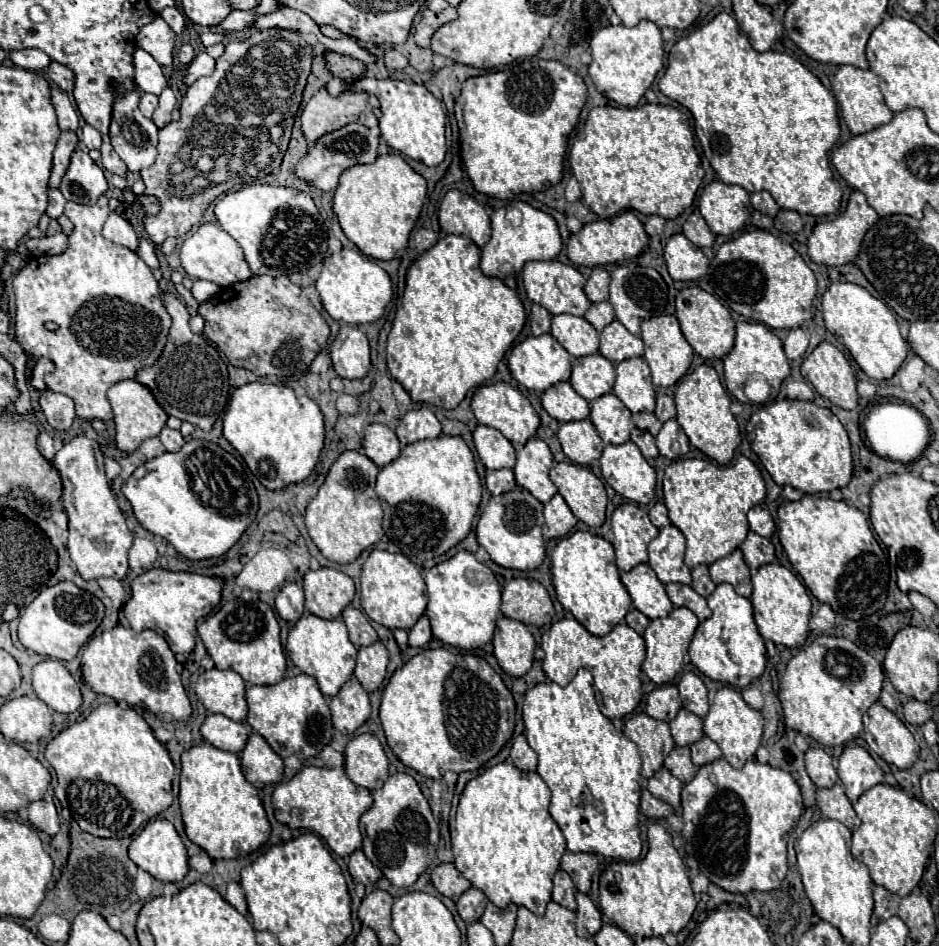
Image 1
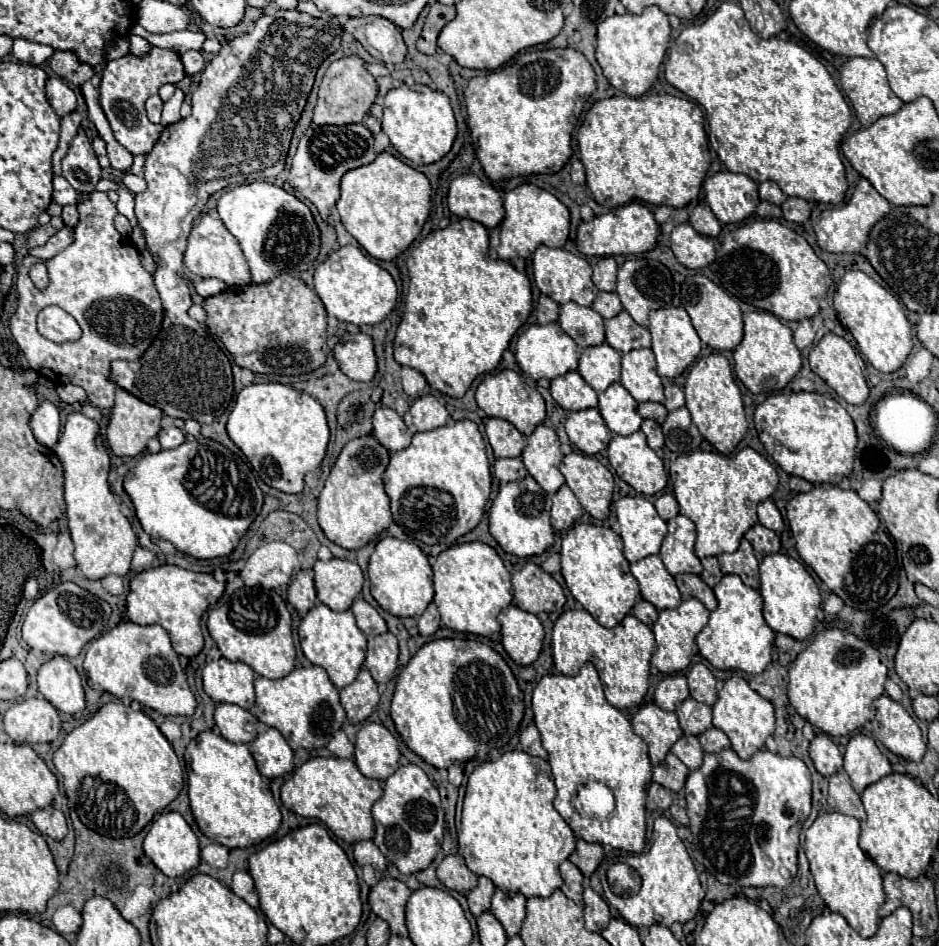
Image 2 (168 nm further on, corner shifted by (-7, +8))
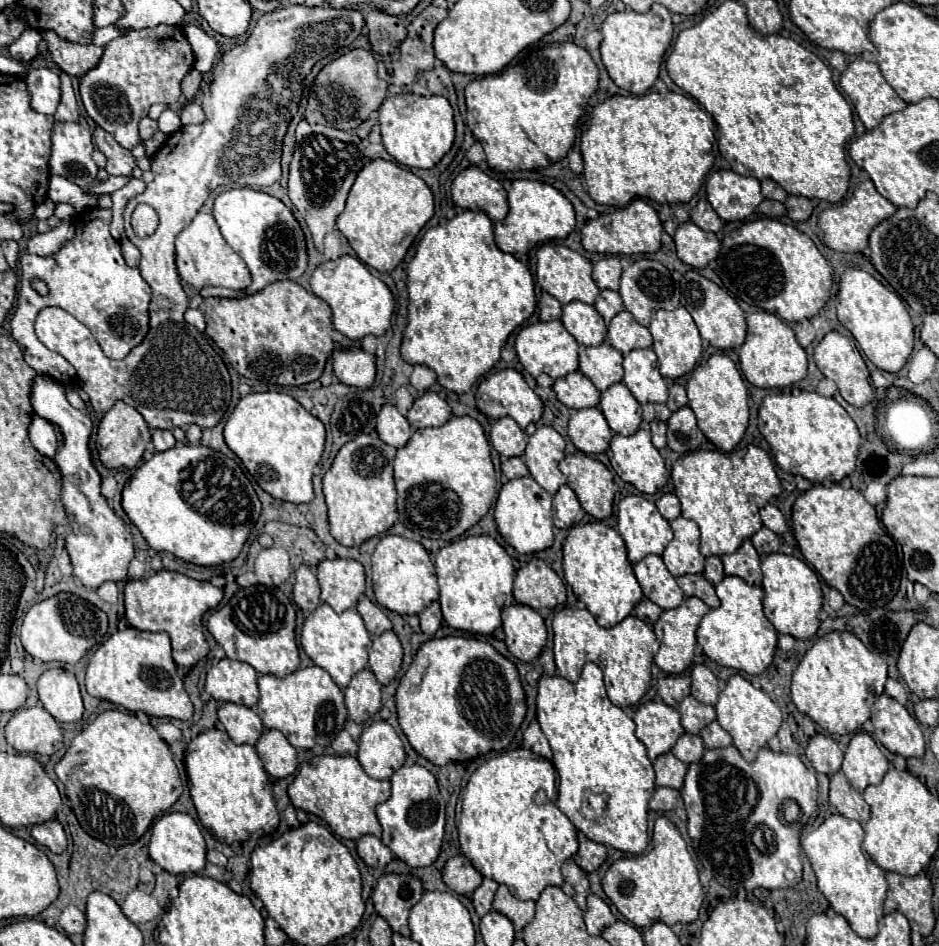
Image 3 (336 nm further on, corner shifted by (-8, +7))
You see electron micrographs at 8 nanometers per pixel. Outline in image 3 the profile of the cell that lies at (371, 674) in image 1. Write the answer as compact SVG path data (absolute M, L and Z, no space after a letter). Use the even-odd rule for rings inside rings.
M393 631L373 637L373 647L369 651L369 667L381 685L389 685L399 673L403 663L403 649Z

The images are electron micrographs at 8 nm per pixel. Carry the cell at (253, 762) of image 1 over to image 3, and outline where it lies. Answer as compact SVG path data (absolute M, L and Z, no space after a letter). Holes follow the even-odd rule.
M265 731L255 747L265 771L271 777L281 779L297 769L297 753L281 731Z

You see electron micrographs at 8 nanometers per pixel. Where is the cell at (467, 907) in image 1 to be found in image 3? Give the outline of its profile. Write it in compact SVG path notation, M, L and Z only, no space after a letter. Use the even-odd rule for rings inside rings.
M483 879L483 883L475 889L473 907L475 907L479 917L483 917L483 915L487 915L491 911L491 903L493 903L493 895L495 895L497 887L499 885L493 879Z

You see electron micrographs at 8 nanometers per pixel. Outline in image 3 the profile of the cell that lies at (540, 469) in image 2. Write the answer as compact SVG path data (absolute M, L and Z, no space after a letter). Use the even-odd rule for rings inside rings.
M537 427L529 437L523 461L531 477L549 493L555 495L561 485L567 483L567 477L559 471L559 461L565 457L565 439L553 427Z

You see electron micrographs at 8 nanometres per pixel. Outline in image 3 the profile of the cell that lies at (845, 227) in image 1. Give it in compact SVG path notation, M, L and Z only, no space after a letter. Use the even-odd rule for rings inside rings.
M865 179L857 185L853 197L841 205L833 205L829 209L825 209L818 219L819 239L833 251L841 251L841 253L861 253L867 249L867 239L869 233L875 225L879 225L881 221L885 221L887 217L891 217L897 211L897 207L887 201L883 195L877 193L875 185L871 179Z

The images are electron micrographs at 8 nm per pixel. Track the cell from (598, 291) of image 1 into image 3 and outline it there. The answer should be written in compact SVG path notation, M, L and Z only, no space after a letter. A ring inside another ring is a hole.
M603 257L593 265L593 281L599 289L619 289L621 263L617 257Z

